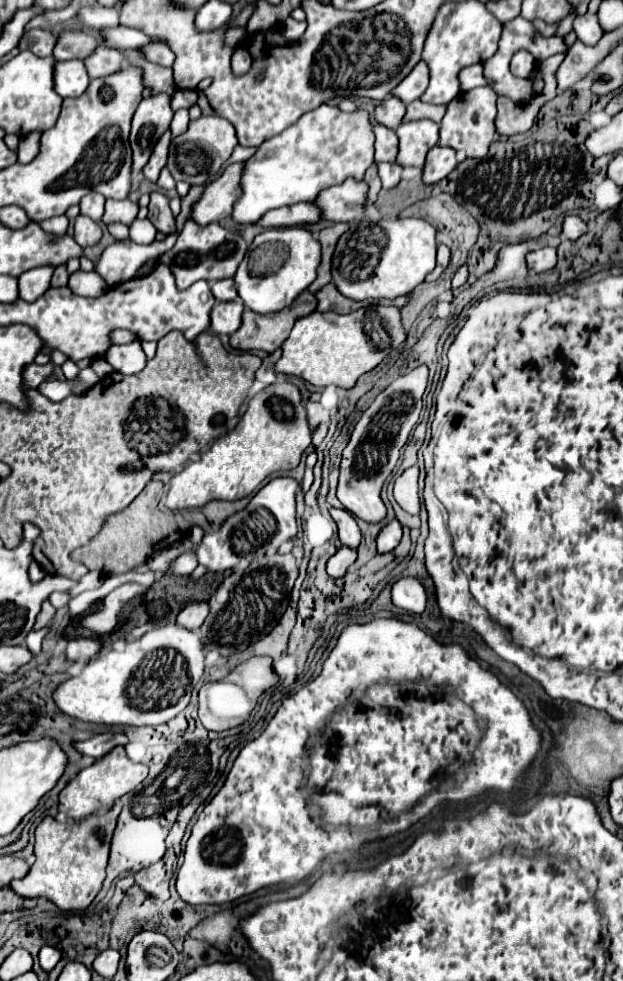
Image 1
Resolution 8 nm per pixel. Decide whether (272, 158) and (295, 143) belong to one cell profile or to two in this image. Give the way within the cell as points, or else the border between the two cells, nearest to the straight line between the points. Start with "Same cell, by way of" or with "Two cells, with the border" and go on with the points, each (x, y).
Same cell, by way of (286, 156)

